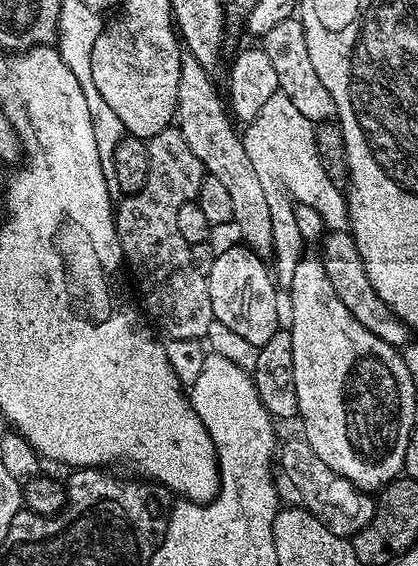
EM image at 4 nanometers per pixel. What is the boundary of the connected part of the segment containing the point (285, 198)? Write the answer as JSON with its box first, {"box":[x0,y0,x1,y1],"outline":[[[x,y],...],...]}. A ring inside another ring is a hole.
{"box":[242,92,342,287],"outline":[[[282,92],[270,95],[270,100],[262,107],[262,111],[258,111],[258,115],[254,115],[254,119],[247,122],[242,129],[244,150],[246,155],[250,155],[250,163],[254,163],[254,171],[262,183],[262,191],[266,191],[266,203],[270,203],[270,232],[274,235],[271,258],[276,261],[275,276],[279,284],[284,287],[291,286],[294,267],[298,267],[306,248],[296,217],[298,209],[292,204],[301,201],[299,203],[301,206],[316,207],[321,204],[320,197],[340,197],[342,193],[342,190],[330,183],[329,176],[323,170],[318,147],[315,146],[315,129],[315,124],[310,119],[306,119],[306,115],[302,115],[302,111],[298,111],[298,107],[294,107],[294,103],[290,103],[288,96]]]}

